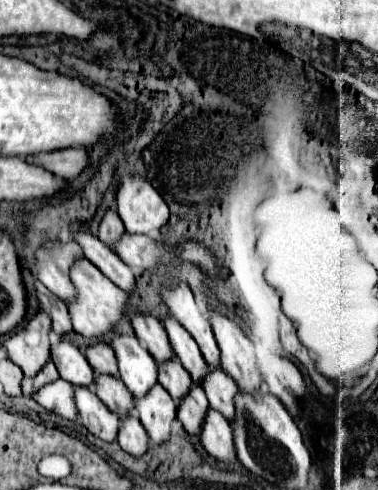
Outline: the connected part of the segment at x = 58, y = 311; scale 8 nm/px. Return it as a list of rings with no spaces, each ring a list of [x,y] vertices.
[[[36,281],[36,293],[38,293],[38,301],[40,307],[50,315],[52,319],[52,331],[58,335],[70,333],[72,331],[72,323],[70,323],[70,315],[66,311],[64,301],[60,301],[52,291],[48,291],[40,281]]]

